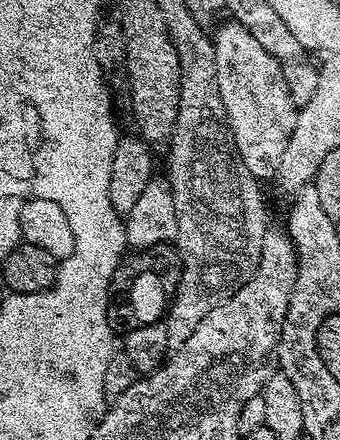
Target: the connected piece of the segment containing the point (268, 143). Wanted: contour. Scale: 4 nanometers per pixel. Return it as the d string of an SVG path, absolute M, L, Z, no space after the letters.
M225 21L219 27L212 32L211 38L225 120L229 122L229 131L243 165L247 165L259 181L272 180L277 174L277 166L283 161L287 141L291 141L299 108L291 101L282 60L267 53L243 25Z

